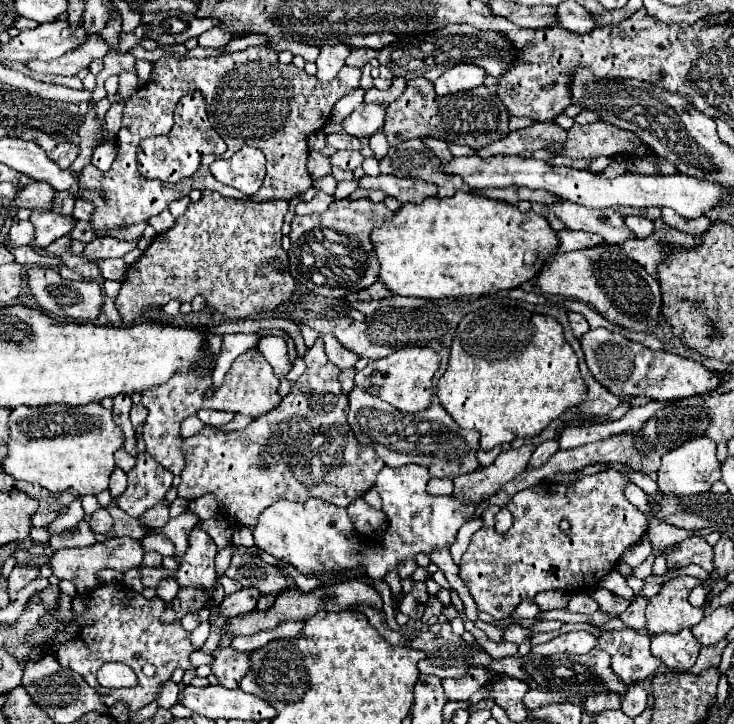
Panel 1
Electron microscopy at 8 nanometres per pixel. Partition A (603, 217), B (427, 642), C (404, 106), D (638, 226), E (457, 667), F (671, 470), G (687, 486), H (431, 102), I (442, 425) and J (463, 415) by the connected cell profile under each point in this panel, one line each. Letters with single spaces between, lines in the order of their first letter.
A
B E
C H
D
F G
I
J

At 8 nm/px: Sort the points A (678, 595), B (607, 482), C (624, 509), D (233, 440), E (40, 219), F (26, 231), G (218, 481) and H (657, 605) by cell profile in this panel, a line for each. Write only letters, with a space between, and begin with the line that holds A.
A H
B C
D G
E
F

